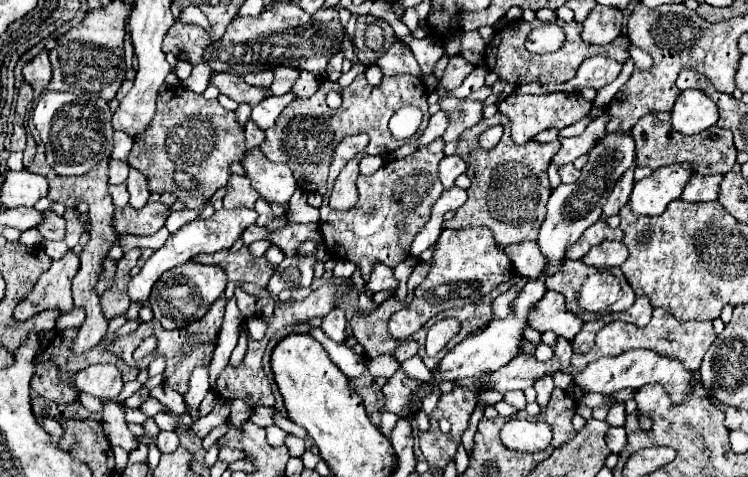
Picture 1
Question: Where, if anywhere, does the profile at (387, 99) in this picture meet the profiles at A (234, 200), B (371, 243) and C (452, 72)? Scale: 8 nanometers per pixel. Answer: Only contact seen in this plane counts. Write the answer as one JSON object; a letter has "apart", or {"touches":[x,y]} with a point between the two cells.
{"A":"apart","B":{"touches":[353,204]},"C":"apart"}

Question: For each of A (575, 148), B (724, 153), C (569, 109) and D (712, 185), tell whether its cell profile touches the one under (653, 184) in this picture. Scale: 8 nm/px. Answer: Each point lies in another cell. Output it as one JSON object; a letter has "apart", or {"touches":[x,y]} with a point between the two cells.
{"A":"apart","B":{"touches":[678,163]},"C":"apart","D":{"touches":[686,185]}}

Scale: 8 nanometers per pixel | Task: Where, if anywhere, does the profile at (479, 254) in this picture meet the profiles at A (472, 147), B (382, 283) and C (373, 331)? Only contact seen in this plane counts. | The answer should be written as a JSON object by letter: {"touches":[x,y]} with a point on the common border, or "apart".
{"A":{"touches":[477,225]},"B":"apart","C":{"touches":[389,330]}}

